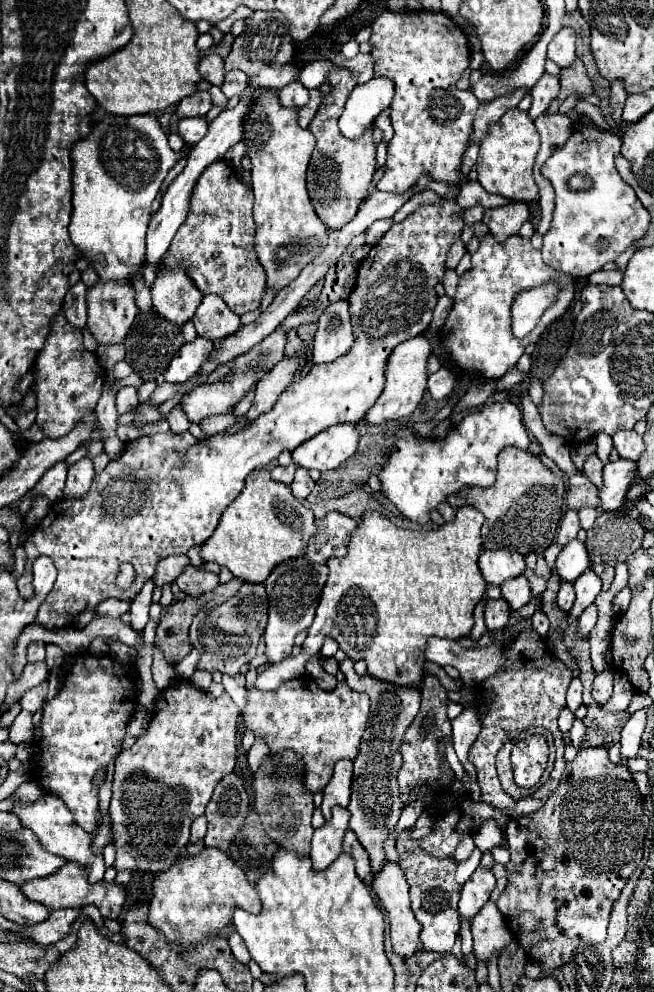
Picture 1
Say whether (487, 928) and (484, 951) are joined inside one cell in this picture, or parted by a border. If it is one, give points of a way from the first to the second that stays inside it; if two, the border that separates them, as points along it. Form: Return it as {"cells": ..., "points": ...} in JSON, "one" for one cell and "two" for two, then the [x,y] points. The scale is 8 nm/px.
{"cells":"one","points":[[490,939]]}

